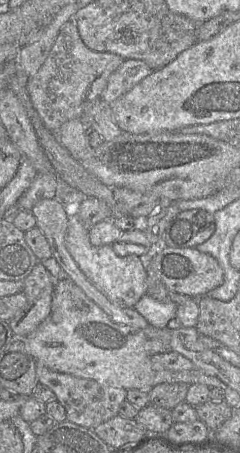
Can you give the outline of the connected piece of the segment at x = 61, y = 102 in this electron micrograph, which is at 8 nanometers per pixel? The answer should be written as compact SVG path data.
M74 19L67 21L59 30L52 49L38 72L27 78L27 91L33 107L45 127L57 134L60 127L71 119L80 118L87 108L101 98L110 75L124 59L110 52L89 49L80 38Z

